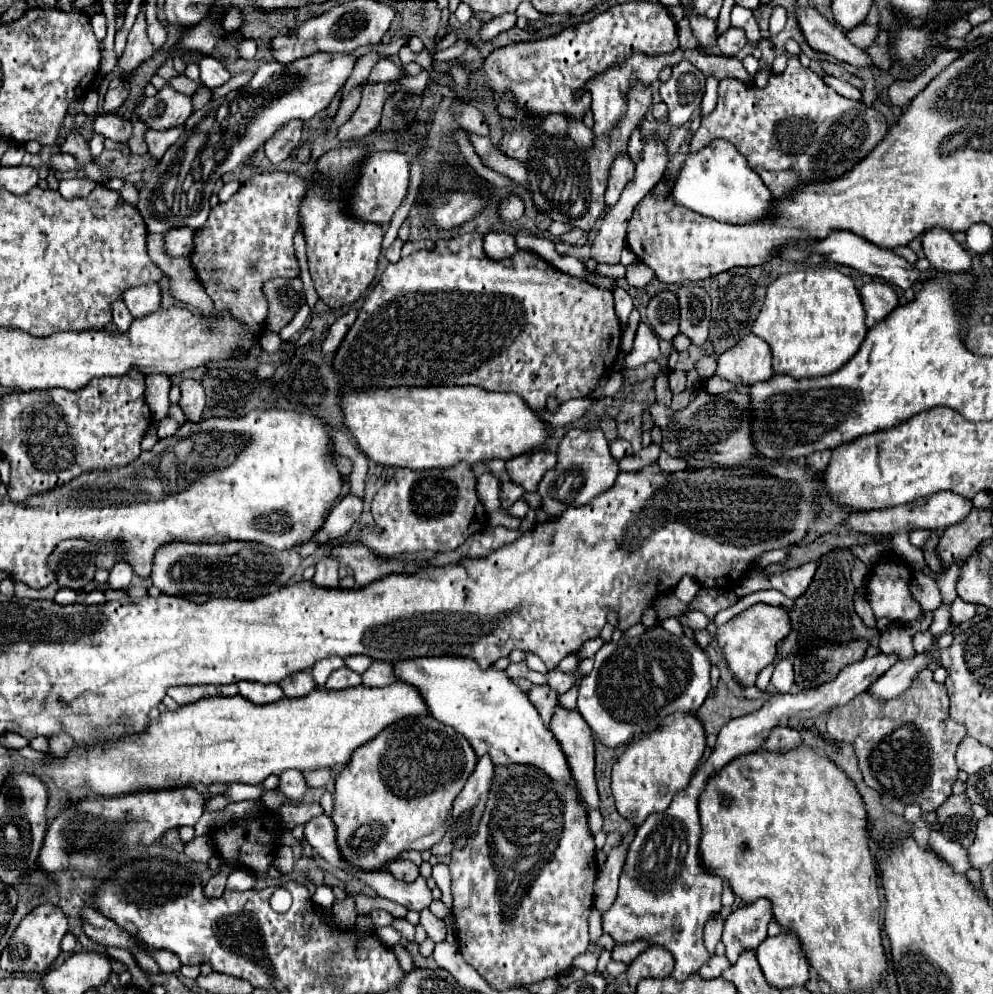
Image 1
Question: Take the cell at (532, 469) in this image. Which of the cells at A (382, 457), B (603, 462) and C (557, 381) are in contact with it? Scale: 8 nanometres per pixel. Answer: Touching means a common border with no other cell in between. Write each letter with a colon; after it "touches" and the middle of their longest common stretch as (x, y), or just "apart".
A: touches (526, 453)
B: touches (547, 471)
C: apart

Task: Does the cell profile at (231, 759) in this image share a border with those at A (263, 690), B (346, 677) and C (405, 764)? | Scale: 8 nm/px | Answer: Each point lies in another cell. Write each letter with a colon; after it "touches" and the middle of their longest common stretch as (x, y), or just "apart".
A: touches (259, 703)
B: touches (341, 689)
C: touches (378, 735)

